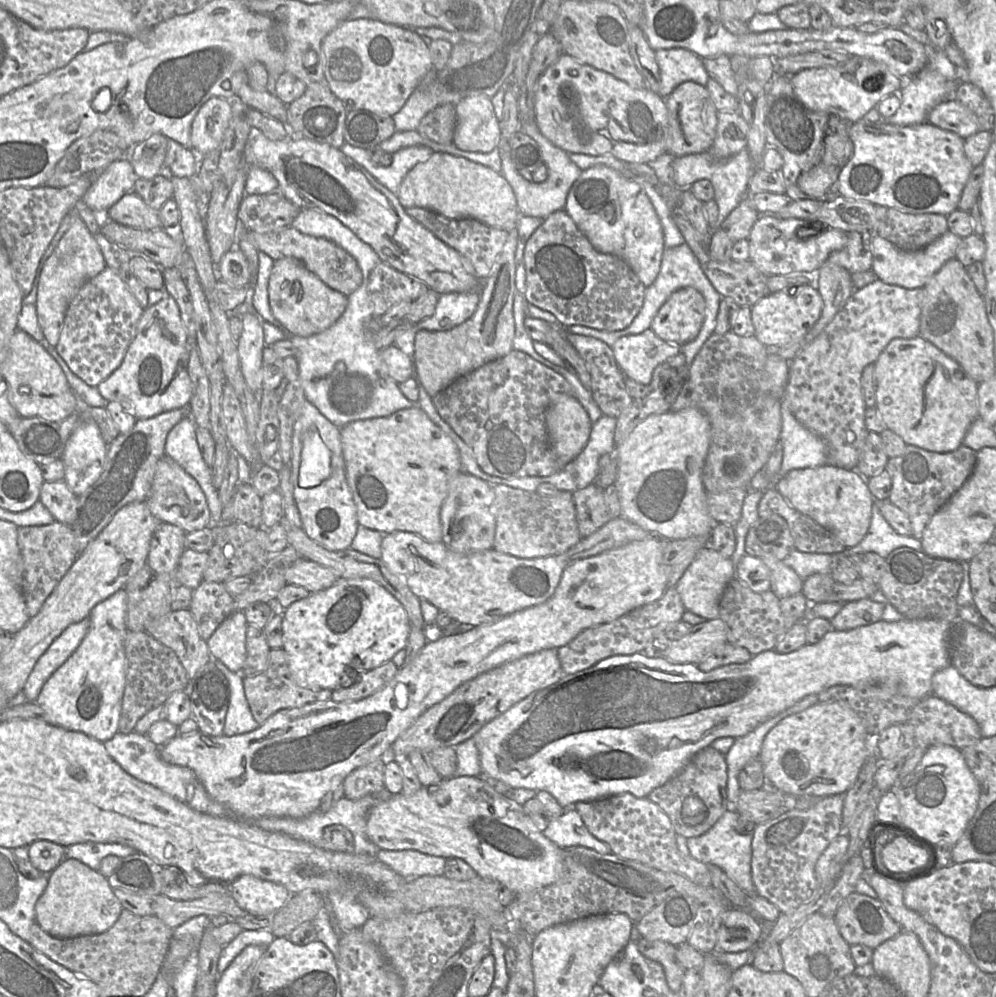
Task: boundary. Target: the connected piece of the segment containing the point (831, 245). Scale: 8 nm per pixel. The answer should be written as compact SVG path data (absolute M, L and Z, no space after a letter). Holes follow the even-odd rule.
M761 214L747 239L749 261L767 276L817 273L832 252L846 245L848 233L835 228L814 231L813 227L804 226L806 224L807 221L802 219L782 219L775 214ZM810 235L815 236L805 240L798 237Z

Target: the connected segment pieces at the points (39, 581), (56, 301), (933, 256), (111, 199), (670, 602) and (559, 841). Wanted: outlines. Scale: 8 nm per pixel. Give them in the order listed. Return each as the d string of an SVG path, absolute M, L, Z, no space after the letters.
M61 522L18 528L18 547L23 559L22 592L30 618L36 616L44 602L77 558L77 540L72 527Z
M73 208L69 213L72 216L71 226L42 269L35 302L38 323L45 339L54 347L59 341L69 303L86 281L107 267L95 235L90 232L77 209Z
M946 231L928 246L916 251L904 251L898 249L888 240L873 234L871 240L872 268L878 280L901 286L907 289L923 288L931 277L950 259L956 257L956 252L963 238L951 231Z
M116 160L99 174L82 201L95 213L105 213L124 195L133 192L137 179L129 160Z
M668 587L663 596L650 604L602 625L584 630L567 645L557 649L557 655L565 674L588 669L599 661L615 655L631 655L643 652L659 635L673 624L680 622L686 609L675 587Z
M565 808L559 817L550 820L542 833L562 849L583 846L600 854L612 853L611 848L605 842L588 831L581 816L573 808Z

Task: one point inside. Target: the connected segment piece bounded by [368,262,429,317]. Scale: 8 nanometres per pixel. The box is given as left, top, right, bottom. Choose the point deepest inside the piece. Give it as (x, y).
(387, 286)

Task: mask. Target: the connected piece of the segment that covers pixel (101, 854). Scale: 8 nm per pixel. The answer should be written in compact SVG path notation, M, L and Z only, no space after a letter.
M81 842L66 847L65 858L76 859L94 871L99 871L100 863L108 855L120 858L133 855L137 851L121 843Z

